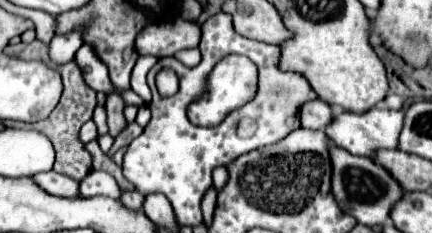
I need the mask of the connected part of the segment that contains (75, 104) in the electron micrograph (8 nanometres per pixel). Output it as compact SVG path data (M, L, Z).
M74 61L64 63L64 65L56 65L56 69L62 73L62 83L64 83L62 99L56 105L56 109L44 121L38 121L38 123L34 123L30 127L36 129L36 131L42 131L52 141L52 145L56 149L56 165L54 165L54 171L56 173L62 173L62 175L68 175L74 181L82 181L88 175L90 167L92 167L92 157L84 149L84 143L80 141L78 131L80 131L80 127L88 119L92 119L92 111L96 107L96 91L86 85L84 75L82 75L80 67Z

